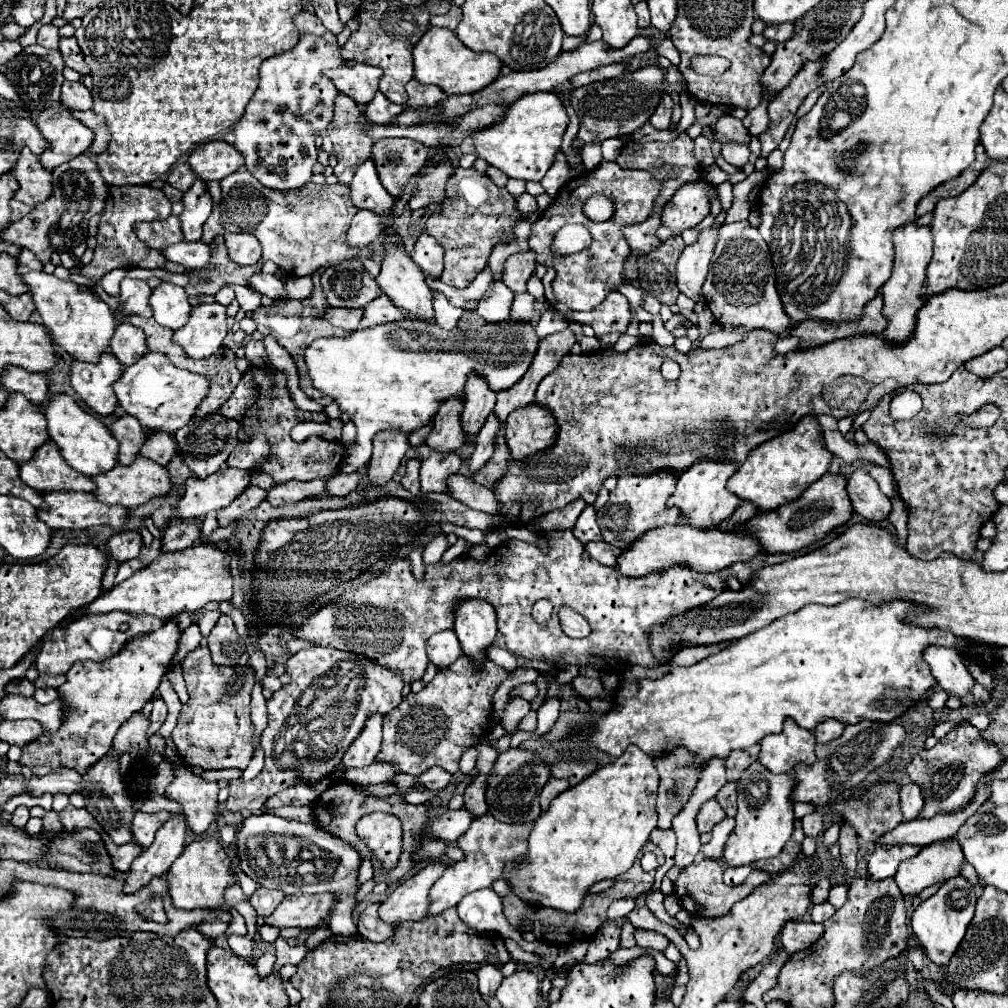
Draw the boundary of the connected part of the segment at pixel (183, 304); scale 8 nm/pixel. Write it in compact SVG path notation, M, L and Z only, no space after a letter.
M162 282L150 296L150 306L154 310L154 320L166 328L178 330L190 318L190 302L182 286L172 282Z

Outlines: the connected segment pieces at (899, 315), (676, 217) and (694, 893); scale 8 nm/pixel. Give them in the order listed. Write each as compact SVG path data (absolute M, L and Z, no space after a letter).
M916 222L896 230L894 234L894 270L892 278L884 284L882 288L882 298L884 298L884 318L888 318L888 326L882 332L884 340L890 344L902 344L906 342L914 328L916 328L916 312L920 306L924 306L924 280L926 280L926 266L932 260L932 232L928 226L916 226Z
M704 178L684 184L664 208L664 226L674 234L680 234L682 230L702 222L710 212L710 198L714 192L716 190L706 184Z
M710 858L702 860L700 864L690 864L690 866L686 866L686 868L680 872L678 880L674 882L674 892L676 892L676 896L680 898L682 908L688 910L692 916L700 916L700 918L724 916L724 914L728 914L728 910L730 910L738 900L746 898L754 888L758 888L760 884L764 884L764 882L768 882L768 880L772 878L768 872L752 870L744 884L740 884L740 886L728 886L728 884L724 884L724 880L722 880L724 868L726 868L724 862L720 862L720 860L710 860Z

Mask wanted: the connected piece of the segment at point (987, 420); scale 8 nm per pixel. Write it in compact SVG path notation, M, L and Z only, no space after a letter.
M984 406L984 410L980 410L980 414L972 414L972 418L962 418L966 424L972 424L974 428L978 426L992 426L996 422L996 418L1000 416L1000 412L996 410L996 406Z

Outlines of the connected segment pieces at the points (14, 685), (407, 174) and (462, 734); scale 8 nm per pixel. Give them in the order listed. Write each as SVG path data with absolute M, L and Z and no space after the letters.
M26 678L12 680L12 682L6 686L6 692L8 692L8 694L18 694L18 696L26 696L26 698L30 698L30 696L34 694L34 684L28 682Z
M404 138L380 140L372 146L372 160L376 164L382 186L394 198L400 198L406 182L420 174L420 168L426 164L432 150L420 146L420 142Z
M460 656L448 670L436 672L422 692L408 694L400 706L382 718L384 738L374 760L388 762L396 772L412 776L420 776L432 766L440 766L454 774L462 752L488 734L484 724L492 718L492 696L506 676L508 672L492 660L484 662L480 670L472 670L468 658Z

